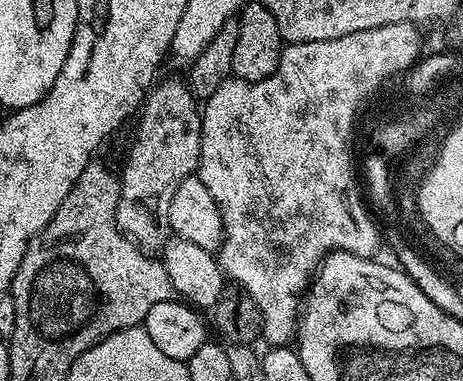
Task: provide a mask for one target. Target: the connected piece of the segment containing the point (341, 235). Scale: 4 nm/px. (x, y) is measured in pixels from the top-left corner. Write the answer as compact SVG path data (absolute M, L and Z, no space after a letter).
M413 22L385 24L377 28L369 28L361 32L349 32L345 36L337 36L333 40L317 40L316 42L293 42L284 45L283 55L273 72L265 80L246 82L237 77L230 77L202 103L201 113L201 156L197 177L209 188L213 200L217 200L217 208L223 221L223 242L217 251L219 265L228 279L237 285L254 300L263 317L262 337L268 338L271 346L286 346L297 334L297 319L301 313L301 299L308 289L309 283L319 268L320 262L333 250L344 250L356 254L359 258L372 257L379 246L379 230L375 227L372 211L361 193L361 182L355 179L355 154L351 145L355 142L355 121L363 110L363 105L390 80L394 74L402 75L415 65L424 53L423 38L419 35L420 27Z

